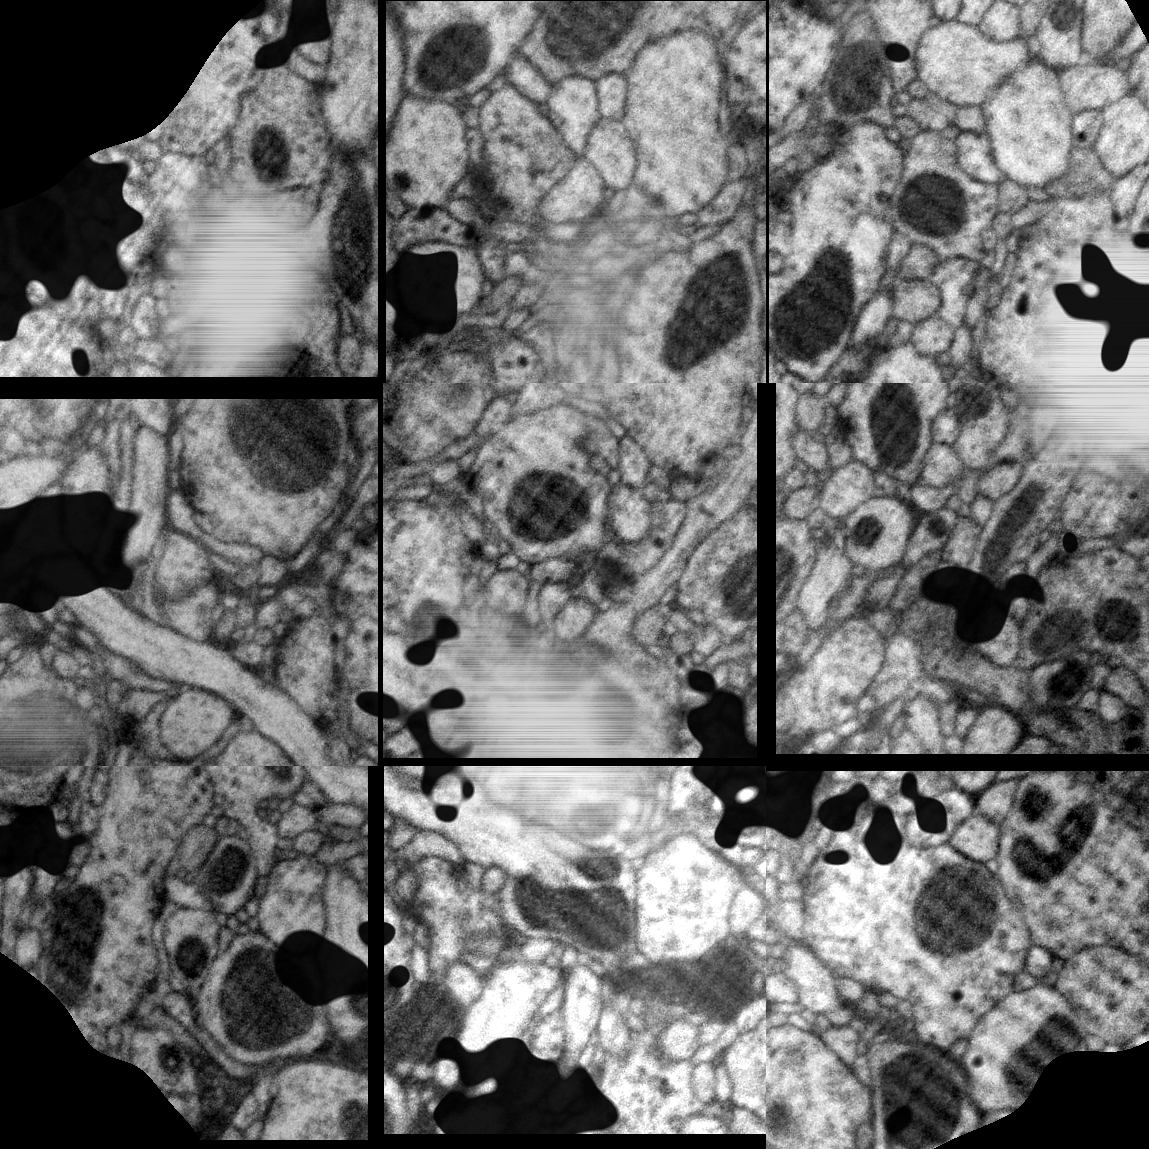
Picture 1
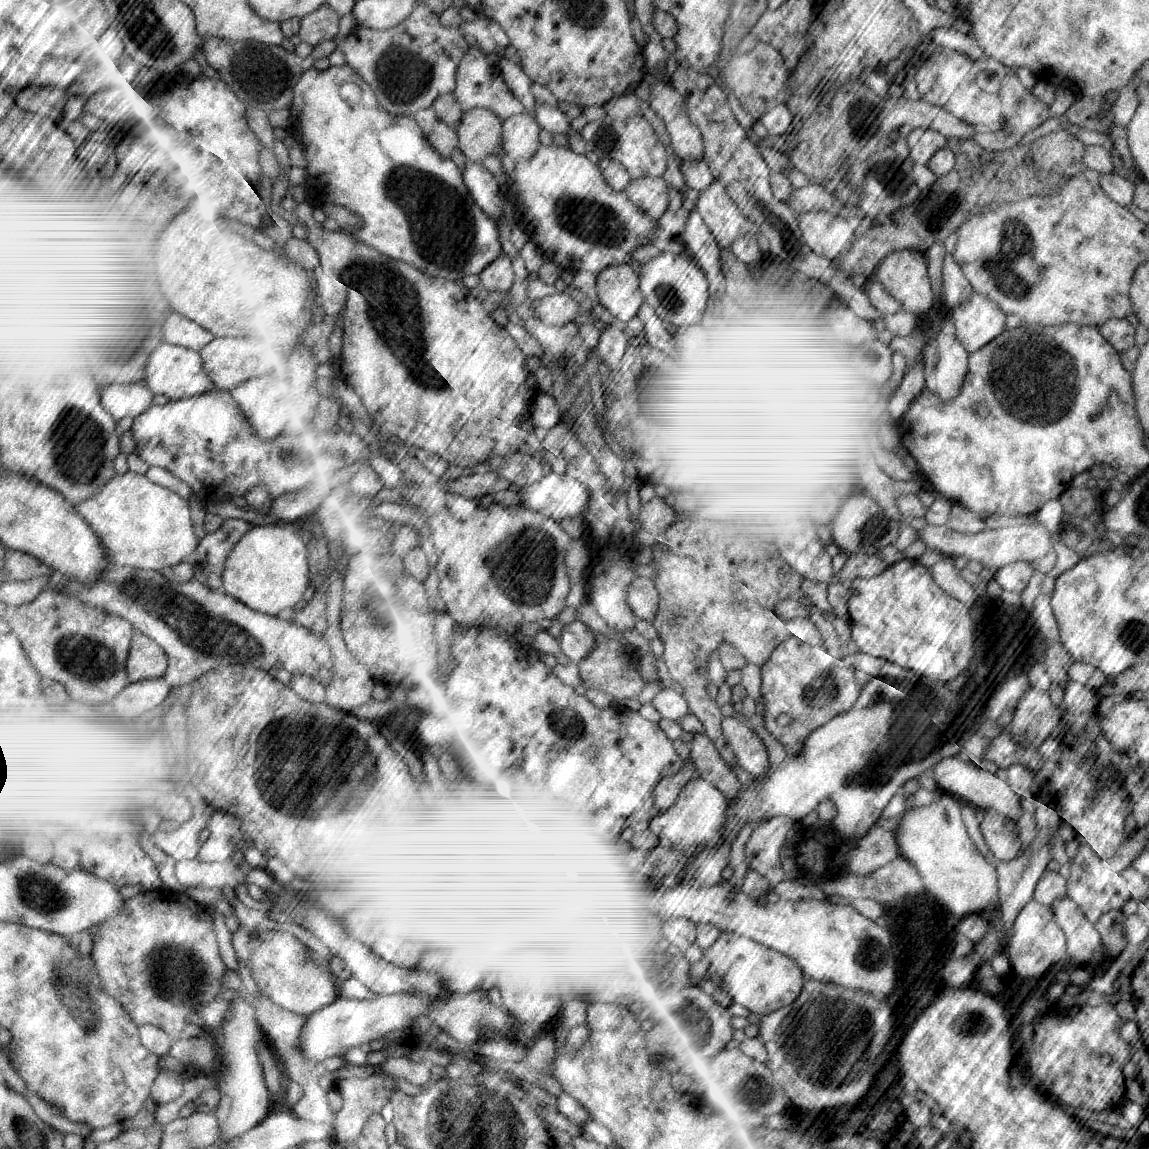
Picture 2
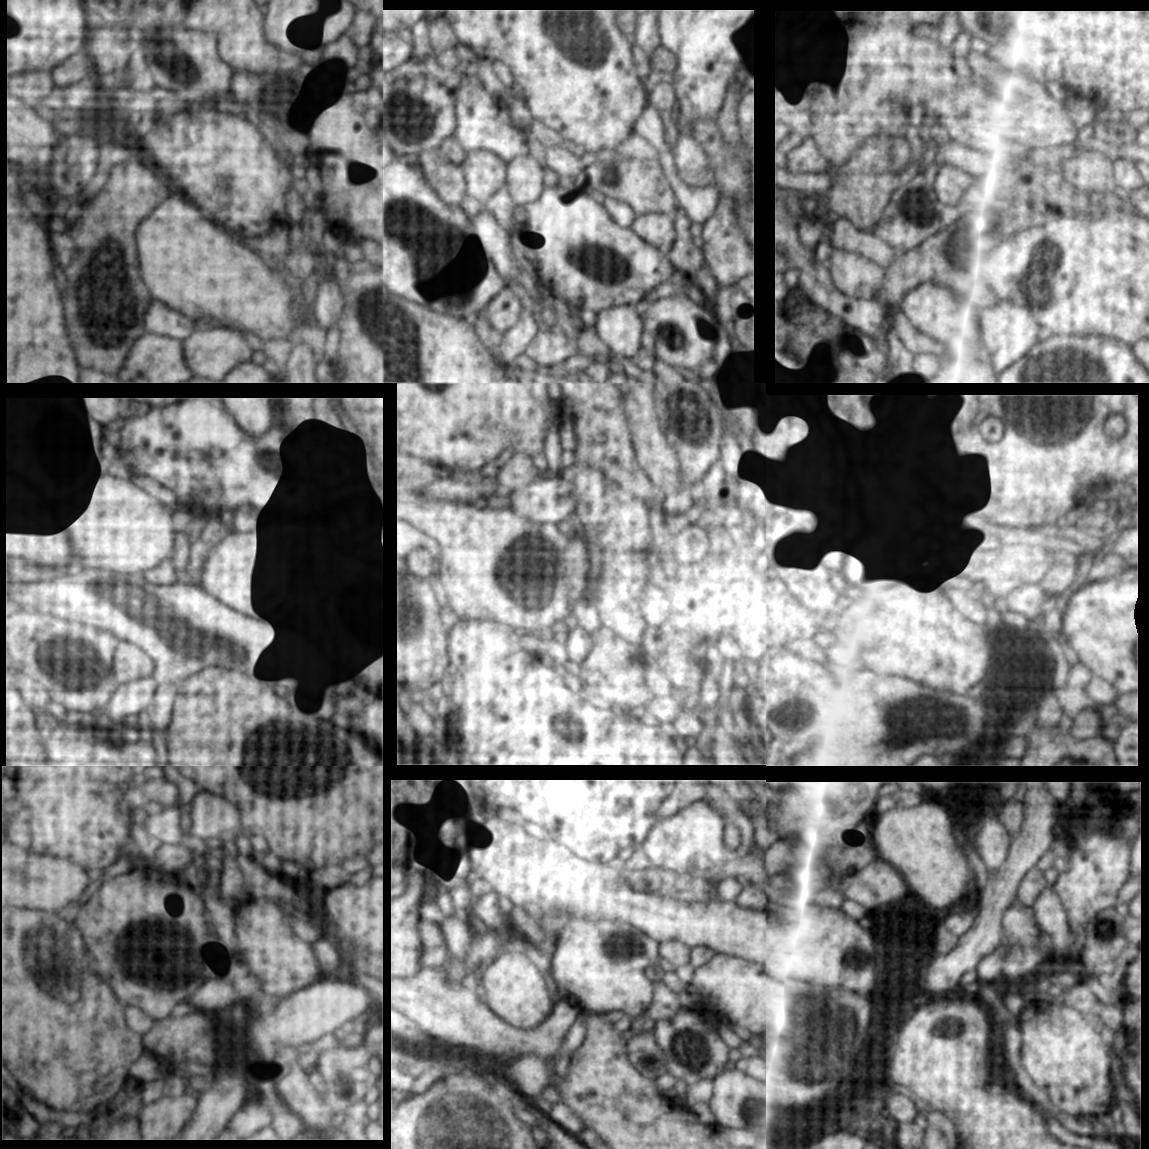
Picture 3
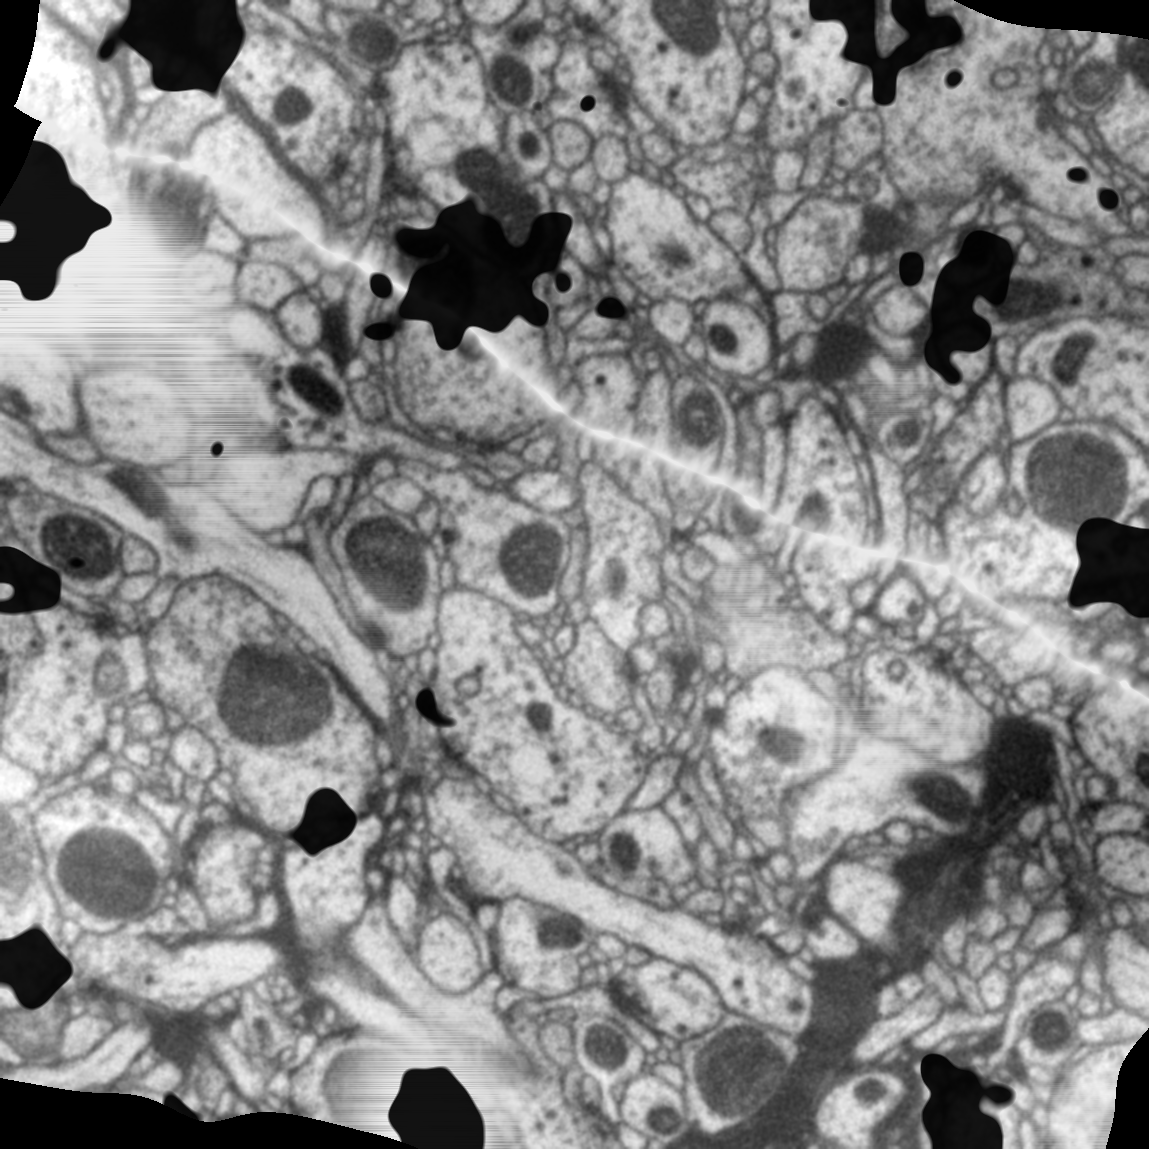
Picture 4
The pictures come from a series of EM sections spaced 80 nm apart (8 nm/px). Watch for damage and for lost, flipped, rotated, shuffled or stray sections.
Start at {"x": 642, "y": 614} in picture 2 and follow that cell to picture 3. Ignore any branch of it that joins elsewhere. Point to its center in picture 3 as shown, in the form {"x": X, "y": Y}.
{"x": 655, "y": 604}

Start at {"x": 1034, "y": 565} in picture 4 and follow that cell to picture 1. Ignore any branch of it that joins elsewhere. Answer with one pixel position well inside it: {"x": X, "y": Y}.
{"x": 928, "y": 926}

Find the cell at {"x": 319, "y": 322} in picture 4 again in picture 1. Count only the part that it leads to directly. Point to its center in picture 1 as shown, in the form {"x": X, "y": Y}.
{"x": 578, "y": 197}

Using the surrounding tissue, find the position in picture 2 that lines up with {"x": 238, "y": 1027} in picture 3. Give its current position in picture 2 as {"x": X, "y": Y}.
{"x": 257, "y": 1045}

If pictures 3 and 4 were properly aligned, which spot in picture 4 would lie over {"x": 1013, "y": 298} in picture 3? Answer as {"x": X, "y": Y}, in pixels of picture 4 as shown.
{"x": 1037, "y": 379}

